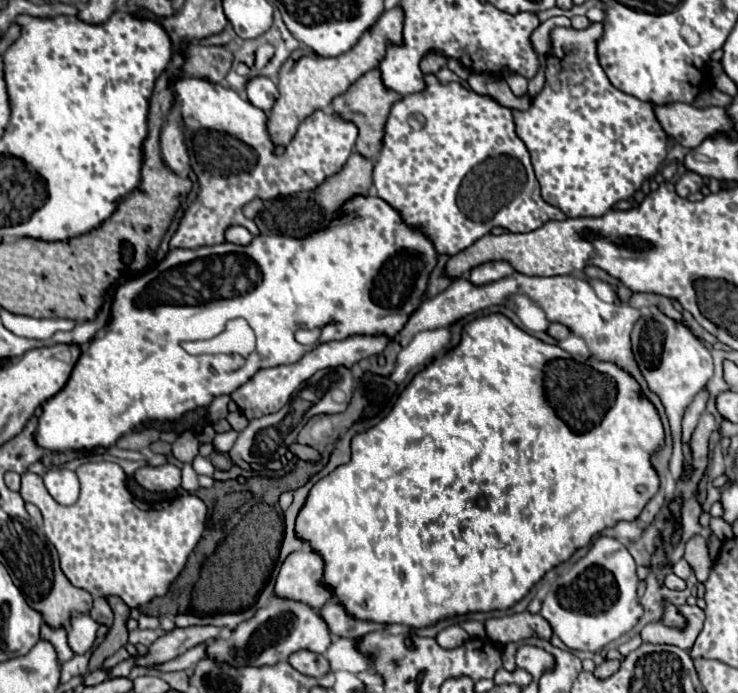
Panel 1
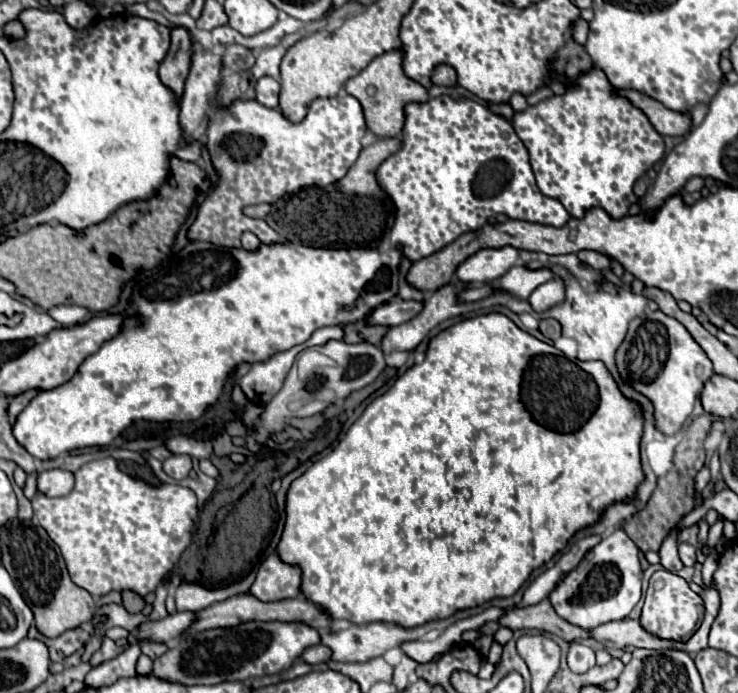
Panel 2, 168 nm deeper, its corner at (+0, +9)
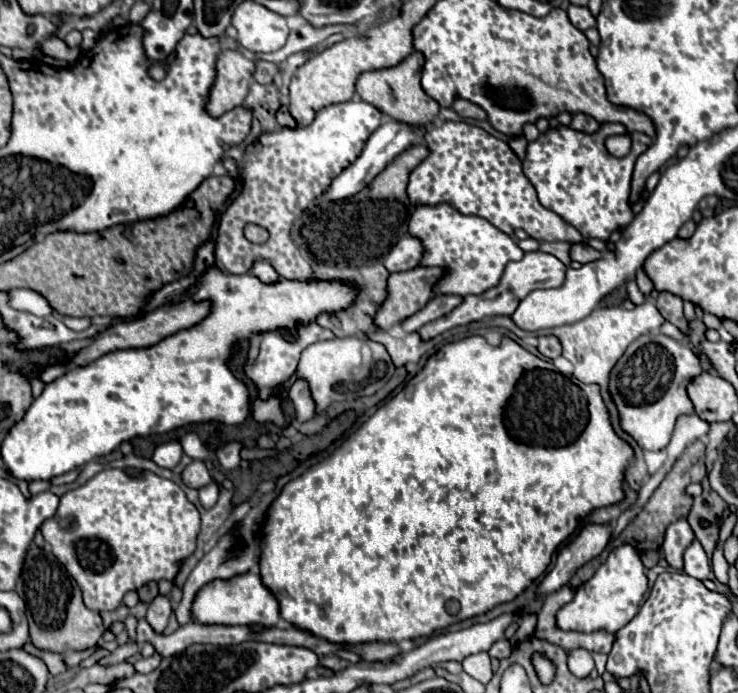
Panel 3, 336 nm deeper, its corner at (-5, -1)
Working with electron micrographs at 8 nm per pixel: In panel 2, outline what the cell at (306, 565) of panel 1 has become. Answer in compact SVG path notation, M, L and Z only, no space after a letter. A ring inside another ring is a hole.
M273 552L273 554L267 554L263 564L259 566L251 594L263 602L299 598L301 596L299 582L301 582L299 566L291 566L283 562L279 554Z

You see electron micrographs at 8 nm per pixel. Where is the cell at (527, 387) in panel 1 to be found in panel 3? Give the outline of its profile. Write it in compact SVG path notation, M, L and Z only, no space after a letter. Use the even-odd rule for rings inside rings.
M470 336L442 346L428 358L426 366L410 378L404 390L380 406L342 446L282 488L278 498L270 504L260 528L260 578L272 596L276 596L280 616L288 624L332 644L354 646L378 640L400 642L430 636L434 630L484 614L522 594L546 570L556 548L574 534L580 520L594 508L610 506L624 498L624 468L632 458L632 448L612 430L596 384L574 384L556 372L550 360L530 354L510 338L504 338L502 344L494 348L482 336Z

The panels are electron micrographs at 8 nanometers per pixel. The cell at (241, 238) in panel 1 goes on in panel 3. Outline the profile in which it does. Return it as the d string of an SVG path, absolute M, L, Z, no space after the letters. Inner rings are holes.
M256 260L250 274L256 276L258 280L262 280L264 284L276 284L276 280L280 280L278 272L266 260Z

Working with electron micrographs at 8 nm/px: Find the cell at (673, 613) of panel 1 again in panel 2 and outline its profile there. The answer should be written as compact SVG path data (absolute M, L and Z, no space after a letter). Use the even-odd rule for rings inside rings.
M659 570L649 580L649 590L645 596L645 606L641 614L641 626L657 634L659 638L673 638L673 640L687 640L703 620L703 600L689 588L689 584L673 572Z

